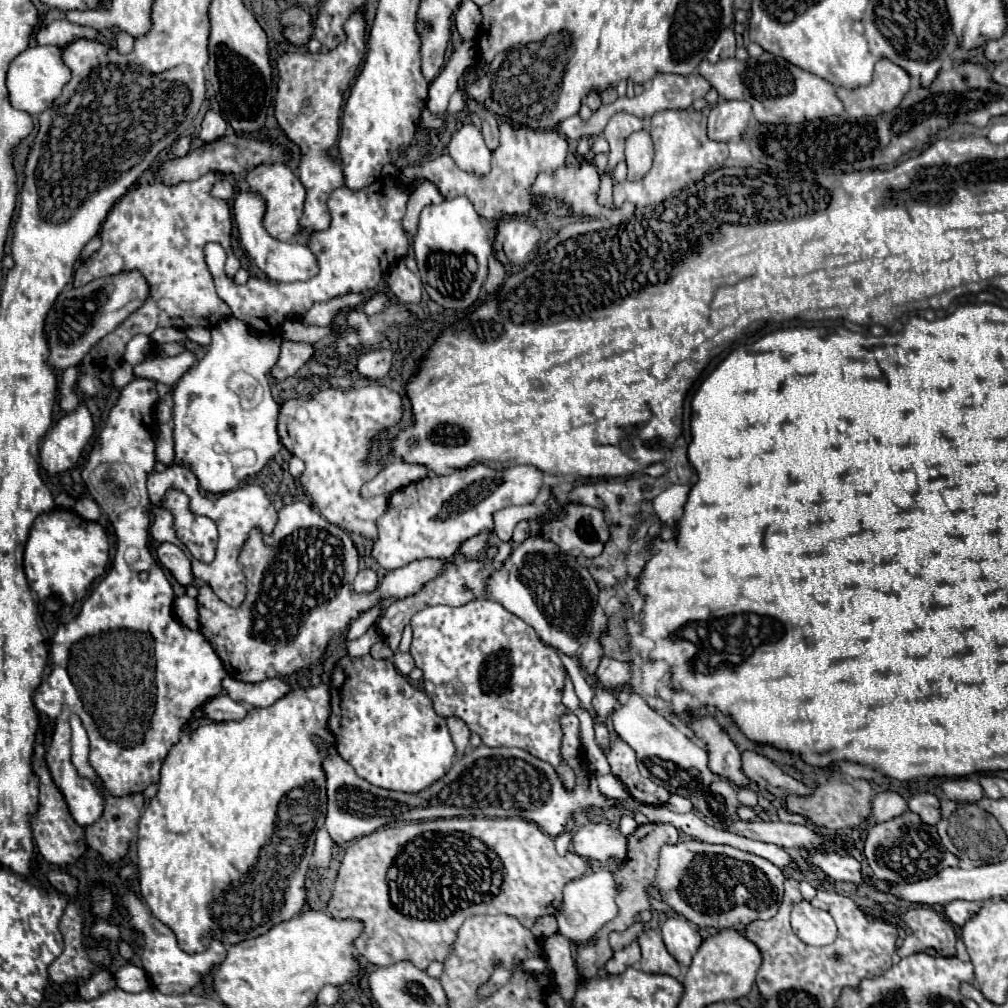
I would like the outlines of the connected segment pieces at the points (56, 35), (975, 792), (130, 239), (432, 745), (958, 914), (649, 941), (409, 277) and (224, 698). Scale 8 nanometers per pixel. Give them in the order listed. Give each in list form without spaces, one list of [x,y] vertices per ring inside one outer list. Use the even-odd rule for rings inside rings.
[[[58,20],[58,22],[52,22],[50,26],[42,28],[36,34],[38,44],[56,44],[60,48],[68,46],[70,42],[74,42],[74,38],[96,40],[98,32],[94,28],[88,28],[88,26],[78,26],[78,24],[72,24],[68,20]]]
[[[948,778],[940,784],[940,788],[946,798],[954,802],[978,802],[984,796],[982,786],[972,778]]]
[[[208,172],[194,182],[182,182],[172,188],[160,182],[138,186],[130,194],[122,196],[110,210],[100,228],[102,246],[92,258],[78,266],[74,286],[84,286],[94,278],[138,270],[148,282],[150,298],[146,298],[146,302],[130,314],[130,318],[126,318],[114,332],[106,334],[106,338],[102,338],[96,348],[82,358],[76,386],[84,396],[96,396],[112,384],[110,370],[122,364],[124,348],[132,336],[150,336],[156,328],[186,330],[190,326],[202,326],[212,330],[230,316],[230,308],[218,298],[204,262],[204,246],[208,242],[220,242],[228,254],[226,274],[236,274],[240,268],[240,260],[234,256],[230,246],[230,208],[224,200],[216,200],[210,194],[214,180],[216,174]],[[86,368],[96,368],[100,372],[88,372]]]
[[[344,656],[336,662],[330,676],[330,718],[328,728],[336,738],[338,754],[352,764],[356,774],[374,786],[400,792],[420,792],[450,770],[456,748],[446,728],[446,720],[432,708],[432,700],[424,690],[416,690],[406,676],[396,672],[388,660],[374,660],[372,656],[352,658]]]
[[[954,900],[954,902],[944,904],[944,914],[946,914],[946,918],[948,918],[952,924],[962,926],[968,918],[972,918],[972,916],[978,912],[978,908],[980,908],[980,904],[976,904],[976,902]]]
[[[644,930],[636,942],[642,952],[642,958],[640,958],[642,972],[658,972],[658,974],[674,976],[674,978],[680,976],[680,964],[668,954],[662,942],[662,936],[658,932]]]
[[[398,260],[388,276],[386,276],[388,286],[392,288],[394,296],[406,304],[420,304],[422,300],[422,282],[418,278],[418,274],[410,272],[404,264],[404,260]]]
[[[220,694],[220,696],[216,696],[204,704],[204,714],[216,722],[242,720],[242,718],[246,718],[248,712],[250,712],[250,708],[246,704],[232,700],[228,694]]]

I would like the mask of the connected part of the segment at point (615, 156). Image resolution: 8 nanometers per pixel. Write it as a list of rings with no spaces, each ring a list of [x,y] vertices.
[[[618,112],[610,118],[610,122],[604,128],[604,138],[610,144],[610,154],[608,154],[608,166],[606,172],[610,174],[618,162],[624,160],[624,142],[632,132],[638,132],[644,128],[644,118],[638,118],[634,114]]]

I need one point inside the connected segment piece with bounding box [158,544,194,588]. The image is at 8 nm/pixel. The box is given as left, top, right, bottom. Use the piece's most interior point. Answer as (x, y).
(170, 556)

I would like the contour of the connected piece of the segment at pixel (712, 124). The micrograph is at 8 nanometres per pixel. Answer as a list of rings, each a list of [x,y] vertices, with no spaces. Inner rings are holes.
[[[720,100],[708,114],[708,138],[714,142],[738,142],[750,120],[750,104],[744,100]]]

